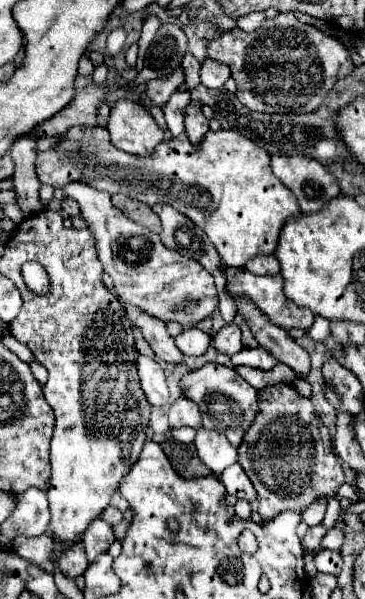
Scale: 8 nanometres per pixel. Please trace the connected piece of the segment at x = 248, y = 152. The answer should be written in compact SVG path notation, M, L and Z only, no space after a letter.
M77 125L65 131L63 135L59 135L57 141L59 141L57 147L37 155L35 171L41 183L51 185L55 189L63 189L67 183L77 181L91 185L99 191L107 191L111 195L121 193L125 197L139 199L149 207L157 203L171 205L207 233L209 241L217 247L227 267L245 267L247 259L251 259L253 255L271 255L277 247L277 237L281 233L285 219L297 217L301 213L295 195L291 195L291 191L287 191L287 187L279 179L275 179L269 163L271 161L269 153L259 145L255 145L251 139L235 131L227 131L227 129L209 131L199 145L193 145L189 137L183 133L179 137L159 143L157 149L153 151L155 155L147 159L139 159L135 155L123 153L117 147L113 147L105 127Z

